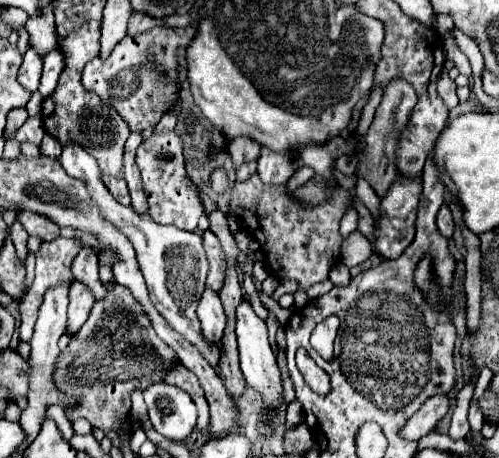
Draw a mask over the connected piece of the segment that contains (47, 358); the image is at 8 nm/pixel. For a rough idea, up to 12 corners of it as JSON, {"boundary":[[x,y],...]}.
{"boundary":[[69,282],[45,292],[31,338],[31,394],[21,426],[35,438],[51,404],[51,382],[67,326]]}

